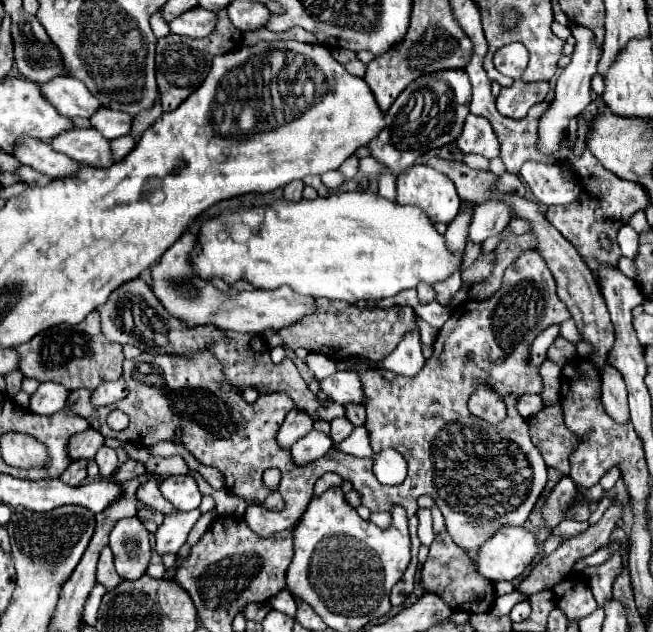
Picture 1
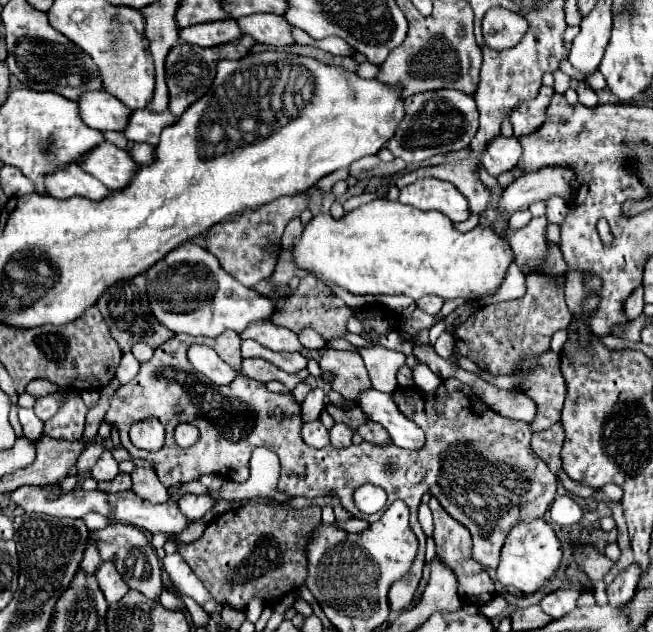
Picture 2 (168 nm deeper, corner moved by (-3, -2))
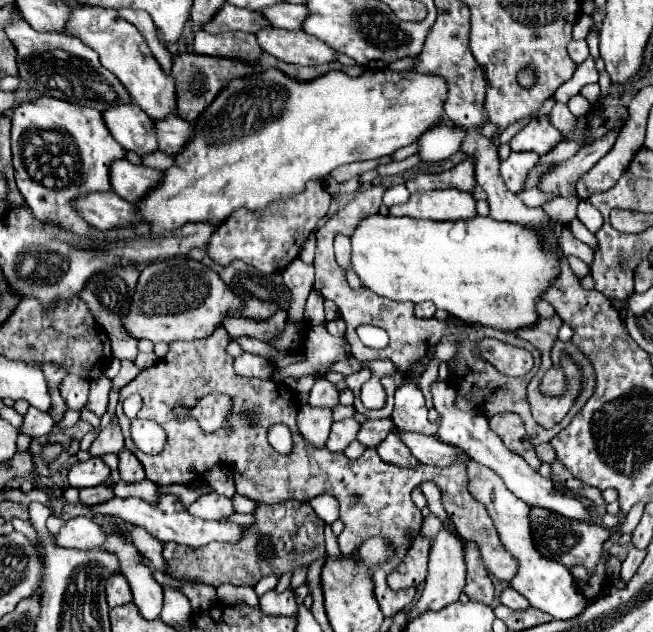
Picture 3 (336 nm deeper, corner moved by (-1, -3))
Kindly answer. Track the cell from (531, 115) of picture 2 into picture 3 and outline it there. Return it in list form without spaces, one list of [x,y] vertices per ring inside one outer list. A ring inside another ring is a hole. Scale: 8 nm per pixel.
[[[540,116],[530,120],[512,140],[510,146],[516,152],[532,150],[536,154],[550,152],[558,142],[562,140],[562,134],[552,126],[548,116]]]

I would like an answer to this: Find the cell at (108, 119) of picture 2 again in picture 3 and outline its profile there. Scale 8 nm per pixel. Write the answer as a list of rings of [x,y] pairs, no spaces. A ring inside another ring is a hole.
[[[118,104],[102,112],[104,124],[114,140],[136,154],[148,154],[158,150],[154,122],[136,104]]]

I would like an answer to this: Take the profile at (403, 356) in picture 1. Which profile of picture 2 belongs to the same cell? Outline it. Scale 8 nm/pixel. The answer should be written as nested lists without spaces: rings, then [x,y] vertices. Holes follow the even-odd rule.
[[[418,363],[414,369],[414,383],[416,387],[420,387],[422,391],[436,391],[442,385],[442,379],[438,375],[434,375],[424,363]]]

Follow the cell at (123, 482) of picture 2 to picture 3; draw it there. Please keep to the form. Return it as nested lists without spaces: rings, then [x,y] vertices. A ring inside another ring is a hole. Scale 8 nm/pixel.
[[[114,482],[112,484],[100,484],[100,486],[92,486],[92,488],[82,488],[80,490],[80,502],[82,504],[100,504],[114,498]]]

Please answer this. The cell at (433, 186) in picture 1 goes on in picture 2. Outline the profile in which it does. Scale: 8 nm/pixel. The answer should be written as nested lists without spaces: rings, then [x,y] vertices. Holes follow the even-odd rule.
[[[432,177],[420,179],[400,189],[398,201],[418,209],[440,211],[452,221],[466,221],[470,217],[470,205],[466,197],[452,183],[432,179]]]

